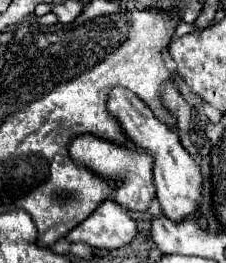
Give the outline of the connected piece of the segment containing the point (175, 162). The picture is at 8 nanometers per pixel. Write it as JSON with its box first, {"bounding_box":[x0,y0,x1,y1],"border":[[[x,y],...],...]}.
{"bounding_box":[107,87,201,221],"border":[[[115,87],[107,97],[107,109],[117,119],[123,129],[123,135],[137,147],[145,149],[153,157],[153,181],[157,189],[157,199],[161,203],[163,213],[173,219],[181,221],[185,215],[191,215],[201,199],[201,173],[199,165],[195,163],[193,155],[183,149],[177,131],[169,129],[163,121],[159,121],[153,111],[135,97],[129,89]]]}

